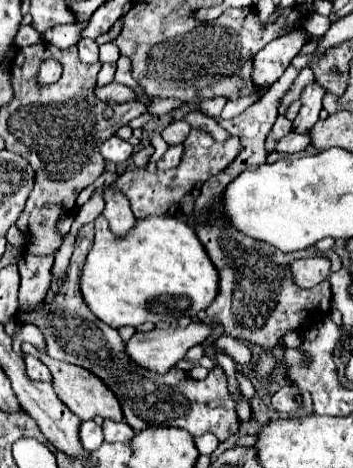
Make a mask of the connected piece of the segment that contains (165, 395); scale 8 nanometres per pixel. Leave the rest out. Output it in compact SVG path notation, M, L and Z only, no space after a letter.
M90 223L78 233L76 251L72 253L60 291L50 301L44 301L44 305L38 305L38 309L26 313L26 317L16 317L16 321L20 321L22 325L32 323L42 331L46 353L52 359L74 363L100 377L102 383L110 387L114 395L118 395L124 421L134 431L166 425L186 429L194 437L204 433L214 433L218 441L226 441L228 437L232 437L238 431L238 415L234 409L234 399L228 393L228 383L222 367L214 367L202 381L184 375L178 367L172 367L164 375L150 373L148 369L138 369L138 365L134 365L134 361L126 357L126 343L122 341L120 333L90 313L78 291L78 275L92 241L94 225Z

